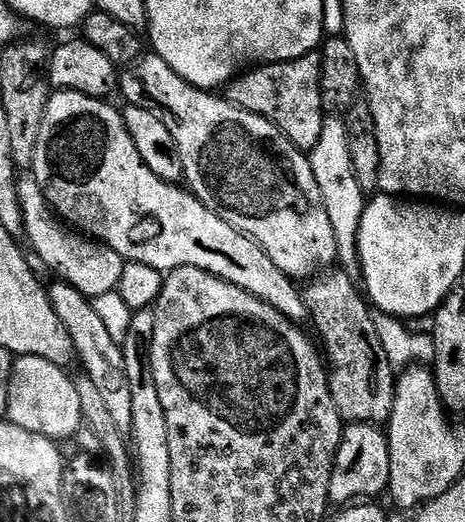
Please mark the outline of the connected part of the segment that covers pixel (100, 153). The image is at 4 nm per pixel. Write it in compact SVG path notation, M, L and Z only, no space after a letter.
M58 90L49 95L31 174L58 215L70 227L105 243L128 261L147 264L162 272L177 270L181 266L197 266L271 304L292 322L304 323L309 317L309 309L298 283L273 263L271 256L267 256L255 239L236 230L216 210L204 206L184 185L164 182L155 176L155 172L143 164L139 148L135 148L125 121L121 119L121 110L107 103L74 90Z

